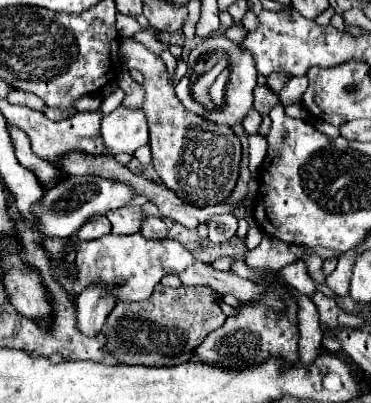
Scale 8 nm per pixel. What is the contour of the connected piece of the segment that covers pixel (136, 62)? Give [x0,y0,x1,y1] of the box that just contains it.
[120,38,242,206]

